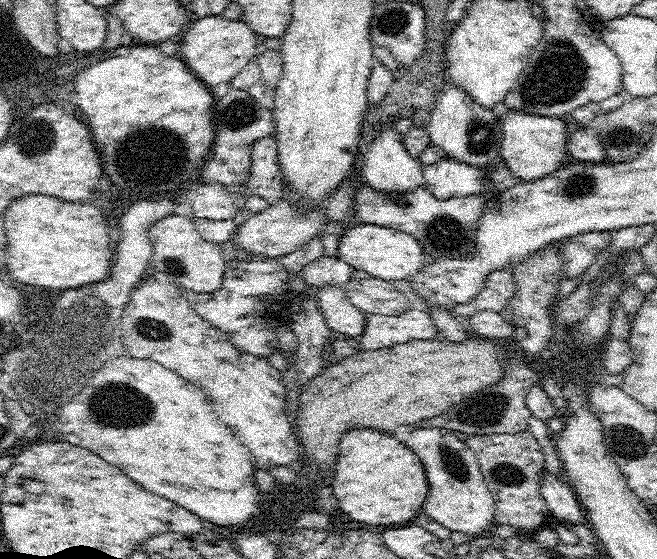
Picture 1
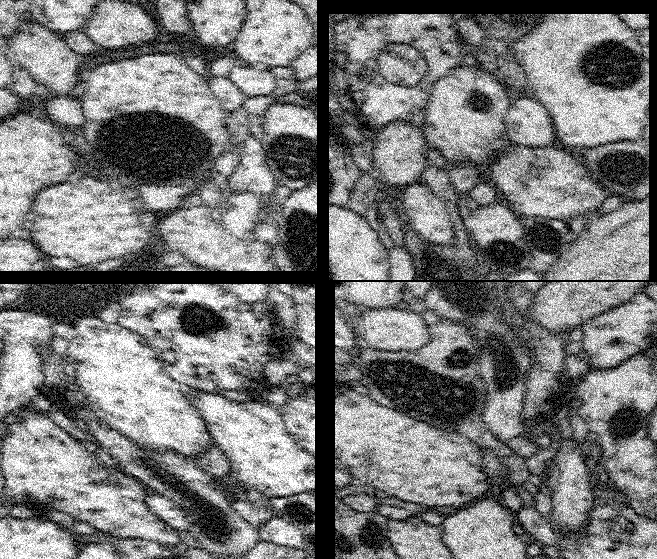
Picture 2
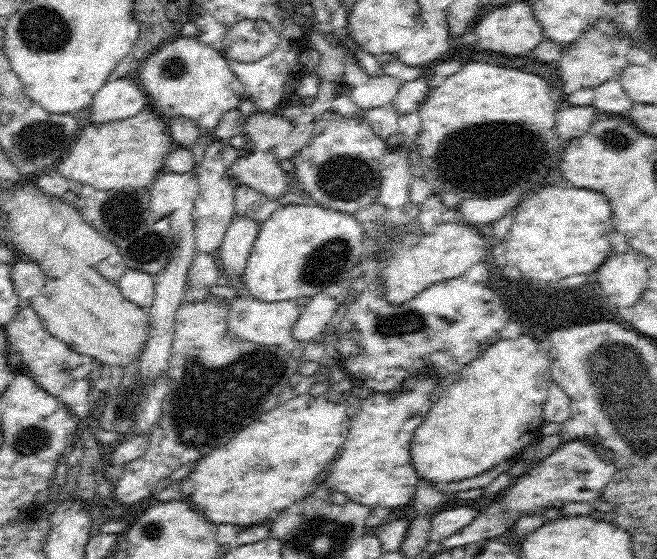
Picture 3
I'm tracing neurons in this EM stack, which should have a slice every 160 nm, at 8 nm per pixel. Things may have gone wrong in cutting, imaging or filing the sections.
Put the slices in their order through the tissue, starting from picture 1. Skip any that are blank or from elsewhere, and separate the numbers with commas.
1, 3, 2

